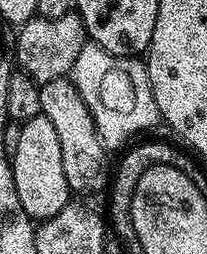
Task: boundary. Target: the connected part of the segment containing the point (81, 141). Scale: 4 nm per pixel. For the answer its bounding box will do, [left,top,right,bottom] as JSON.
[40,79,110,193]

